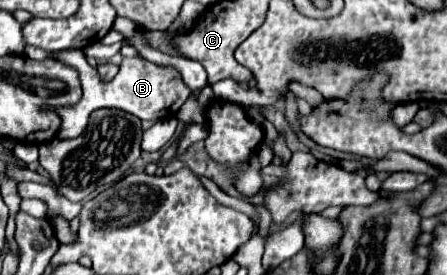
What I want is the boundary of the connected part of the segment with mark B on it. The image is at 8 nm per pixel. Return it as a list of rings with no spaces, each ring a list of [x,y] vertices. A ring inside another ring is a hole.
[[[81,49],[57,51],[57,53],[53,53],[53,59],[77,69],[81,85],[83,85],[81,103],[77,103],[77,107],[63,107],[59,111],[59,117],[63,119],[63,123],[57,133],[57,139],[71,139],[71,137],[81,135],[87,127],[89,113],[95,109],[101,109],[101,107],[113,107],[113,109],[127,111],[139,119],[157,121],[161,117],[175,115],[179,111],[179,107],[191,95],[191,91],[183,85],[179,73],[173,67],[161,67],[161,65],[155,65],[155,63],[149,63],[143,59],[123,59],[119,73],[109,83],[103,83],[101,79],[97,79],[97,71],[85,61],[85,55]]]

